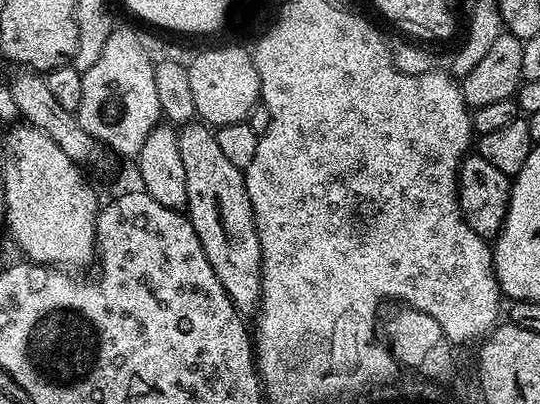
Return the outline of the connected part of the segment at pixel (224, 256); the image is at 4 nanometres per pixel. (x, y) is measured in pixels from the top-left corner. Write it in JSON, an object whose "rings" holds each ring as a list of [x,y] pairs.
{"rings":[[[192,121],[182,124],[178,132],[177,149],[181,149],[181,162],[185,164],[186,214],[201,241],[201,249],[205,249],[205,257],[209,257],[209,265],[213,265],[213,273],[217,273],[217,281],[229,293],[229,301],[233,301],[240,315],[254,316],[259,310],[263,262],[244,172],[226,159],[208,124]]]}

